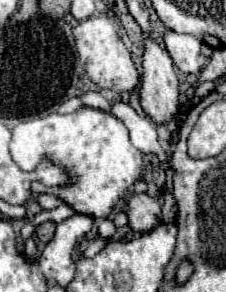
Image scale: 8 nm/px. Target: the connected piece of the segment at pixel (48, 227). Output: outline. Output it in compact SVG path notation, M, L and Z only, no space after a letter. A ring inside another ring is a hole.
M46 222L46 224L42 224L42 226L38 226L36 228L36 238L42 242L42 244L48 244L50 242L50 238L54 236L54 222Z

